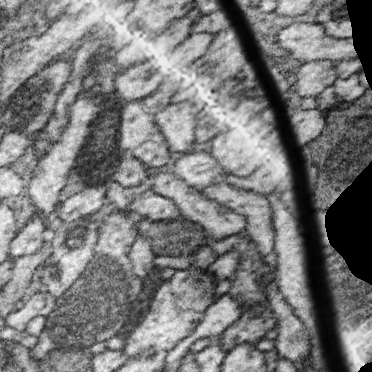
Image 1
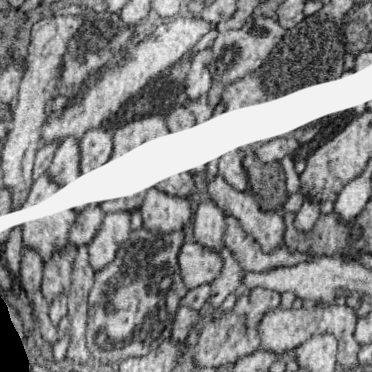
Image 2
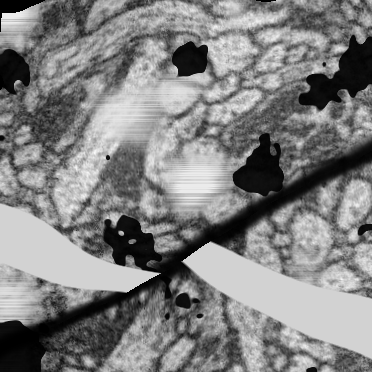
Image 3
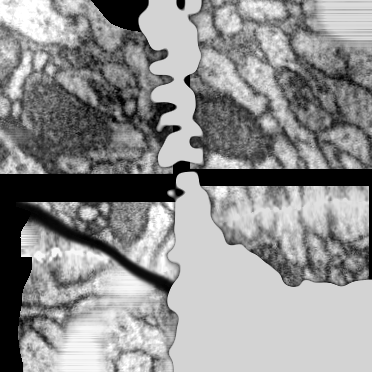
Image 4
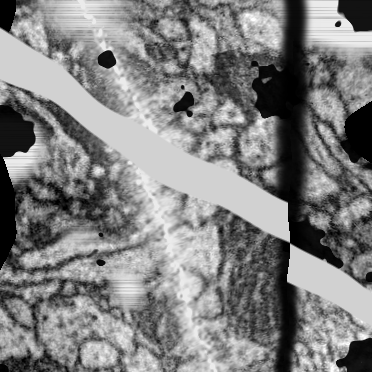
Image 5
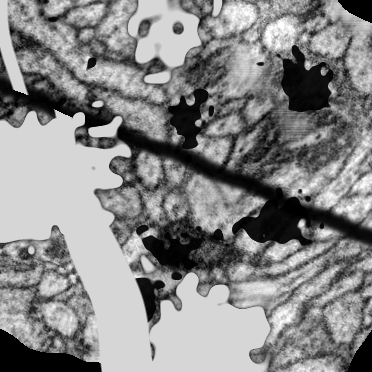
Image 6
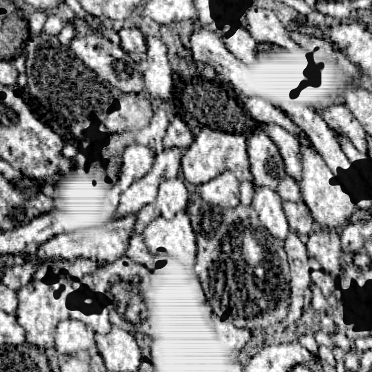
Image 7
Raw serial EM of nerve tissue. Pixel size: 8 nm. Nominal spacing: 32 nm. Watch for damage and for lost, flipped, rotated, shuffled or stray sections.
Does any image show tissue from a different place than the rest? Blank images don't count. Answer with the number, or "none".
none

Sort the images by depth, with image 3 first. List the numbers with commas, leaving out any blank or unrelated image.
3, 2, 1, 6, 7, 5, 4

